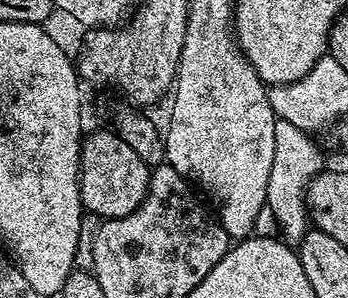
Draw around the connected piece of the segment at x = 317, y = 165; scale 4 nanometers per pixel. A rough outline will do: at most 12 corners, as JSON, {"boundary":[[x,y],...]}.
{"boundary":[[276,119],[266,209],[288,247],[309,229],[306,186],[324,169],[308,133]]}

